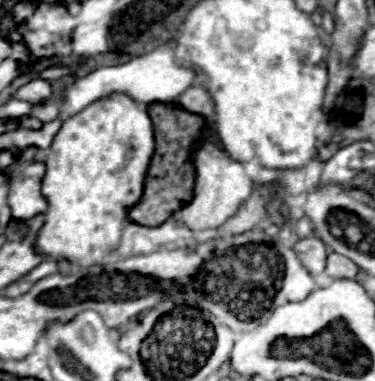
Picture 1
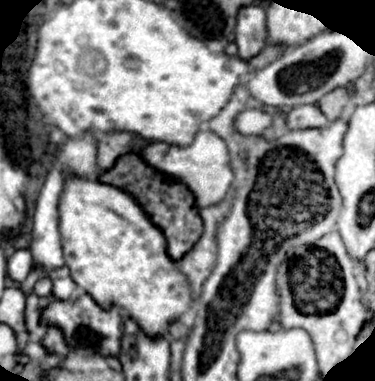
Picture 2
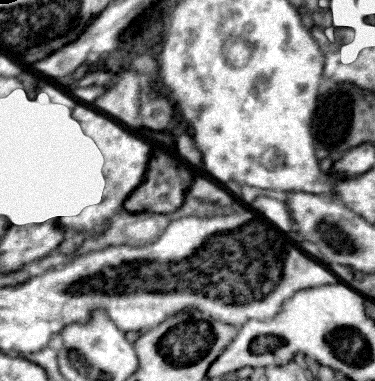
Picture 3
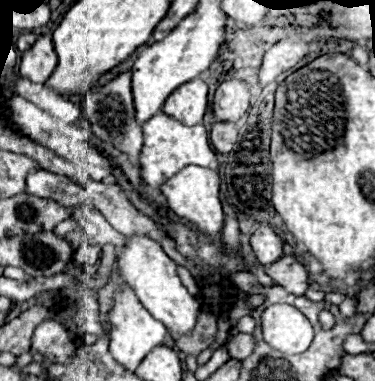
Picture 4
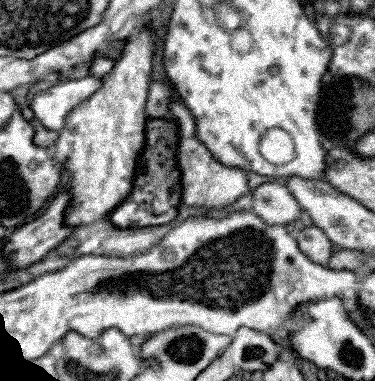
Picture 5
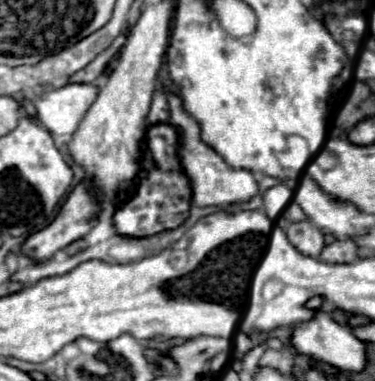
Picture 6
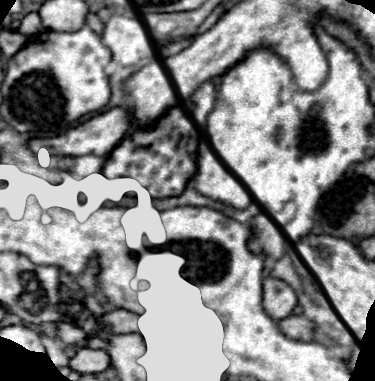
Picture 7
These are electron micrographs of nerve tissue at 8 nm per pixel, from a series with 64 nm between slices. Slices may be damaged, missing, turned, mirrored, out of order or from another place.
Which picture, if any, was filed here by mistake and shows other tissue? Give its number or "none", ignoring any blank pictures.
4

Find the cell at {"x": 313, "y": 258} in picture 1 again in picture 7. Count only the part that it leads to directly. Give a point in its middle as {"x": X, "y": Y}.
{"x": 279, "y": 299}

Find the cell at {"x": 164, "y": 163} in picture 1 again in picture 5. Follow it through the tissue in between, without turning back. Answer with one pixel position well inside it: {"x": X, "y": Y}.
{"x": 157, "y": 192}

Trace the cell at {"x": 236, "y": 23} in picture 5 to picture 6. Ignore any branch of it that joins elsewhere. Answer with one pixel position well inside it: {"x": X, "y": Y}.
{"x": 235, "y": 17}

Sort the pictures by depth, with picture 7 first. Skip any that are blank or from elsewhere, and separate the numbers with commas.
7, 6, 5, 3, 2, 1

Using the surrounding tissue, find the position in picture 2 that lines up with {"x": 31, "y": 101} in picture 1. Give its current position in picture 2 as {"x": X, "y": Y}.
{"x": 28, "y": 274}

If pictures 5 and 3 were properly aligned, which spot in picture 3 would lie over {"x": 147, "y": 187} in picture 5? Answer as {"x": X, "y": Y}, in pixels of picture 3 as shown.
{"x": 156, "y": 173}

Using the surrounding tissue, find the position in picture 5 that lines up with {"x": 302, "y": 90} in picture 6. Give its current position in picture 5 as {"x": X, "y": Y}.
{"x": 290, "y": 85}

